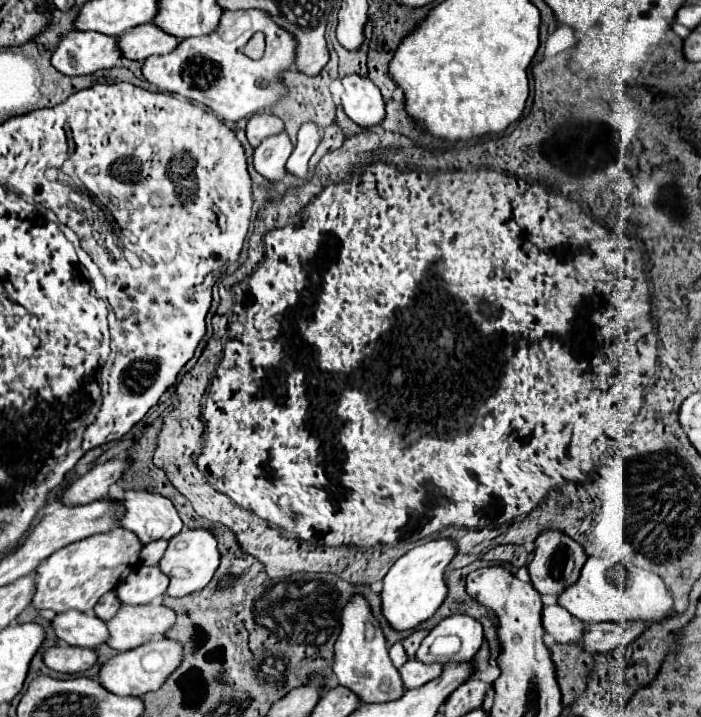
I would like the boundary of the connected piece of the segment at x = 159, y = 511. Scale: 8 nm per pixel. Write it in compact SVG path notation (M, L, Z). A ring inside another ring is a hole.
M128 491L122 501L126 505L126 515L120 519L120 525L134 531L142 543L172 539L184 527L172 501L158 493Z

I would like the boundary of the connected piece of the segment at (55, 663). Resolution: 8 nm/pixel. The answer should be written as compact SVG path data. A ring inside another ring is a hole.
M56 645L44 653L44 663L60 673L82 673L98 663L98 655L92 649Z

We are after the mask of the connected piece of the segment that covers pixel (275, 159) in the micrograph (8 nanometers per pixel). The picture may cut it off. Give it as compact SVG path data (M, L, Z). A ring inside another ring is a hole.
M282 131L276 137L268 137L260 147L254 149L254 167L260 175L264 175L270 183L284 179L286 161L292 153L292 143L288 135Z

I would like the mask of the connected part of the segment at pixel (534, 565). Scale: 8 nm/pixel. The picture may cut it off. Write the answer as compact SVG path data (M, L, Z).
M544 529L540 531L540 537L536 537L534 551L530 553L530 561L528 561L530 581L534 589L540 591L542 595L556 597L560 589L572 585L578 579L584 561L586 561L586 551L580 543L572 541L566 533L560 533L556 529Z

